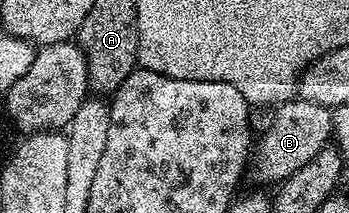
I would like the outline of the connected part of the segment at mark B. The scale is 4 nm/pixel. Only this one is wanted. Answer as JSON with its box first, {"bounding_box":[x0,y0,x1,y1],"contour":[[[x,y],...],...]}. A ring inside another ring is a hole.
{"bounding_box":[251,96,333,184],"contour":[[[294,96],[290,102],[282,102],[272,114],[274,116],[265,130],[265,135],[262,138],[260,135],[256,143],[251,174],[261,182],[280,184],[294,176],[303,165],[315,160],[316,154],[330,145],[333,110],[323,104],[315,104],[311,100]]]}

